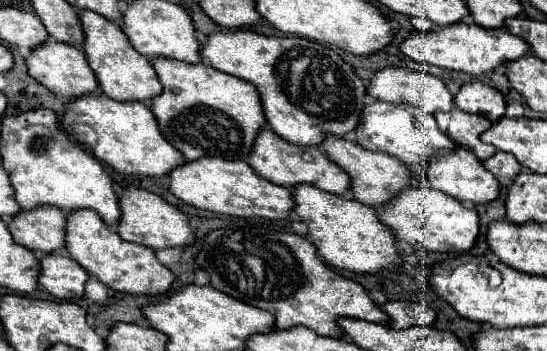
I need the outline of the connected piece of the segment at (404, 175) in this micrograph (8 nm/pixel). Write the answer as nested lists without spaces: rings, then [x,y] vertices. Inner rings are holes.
[[[325,134],[325,140],[319,146],[325,150],[325,154],[331,162],[335,162],[343,172],[349,174],[351,190],[361,204],[379,206],[379,204],[389,202],[403,188],[419,186],[419,182],[415,182],[415,178],[411,176],[407,166],[401,160],[397,160],[395,156],[389,156],[383,152],[371,152],[371,150],[359,146],[355,140],[347,140],[347,138],[335,136],[335,134]]]

